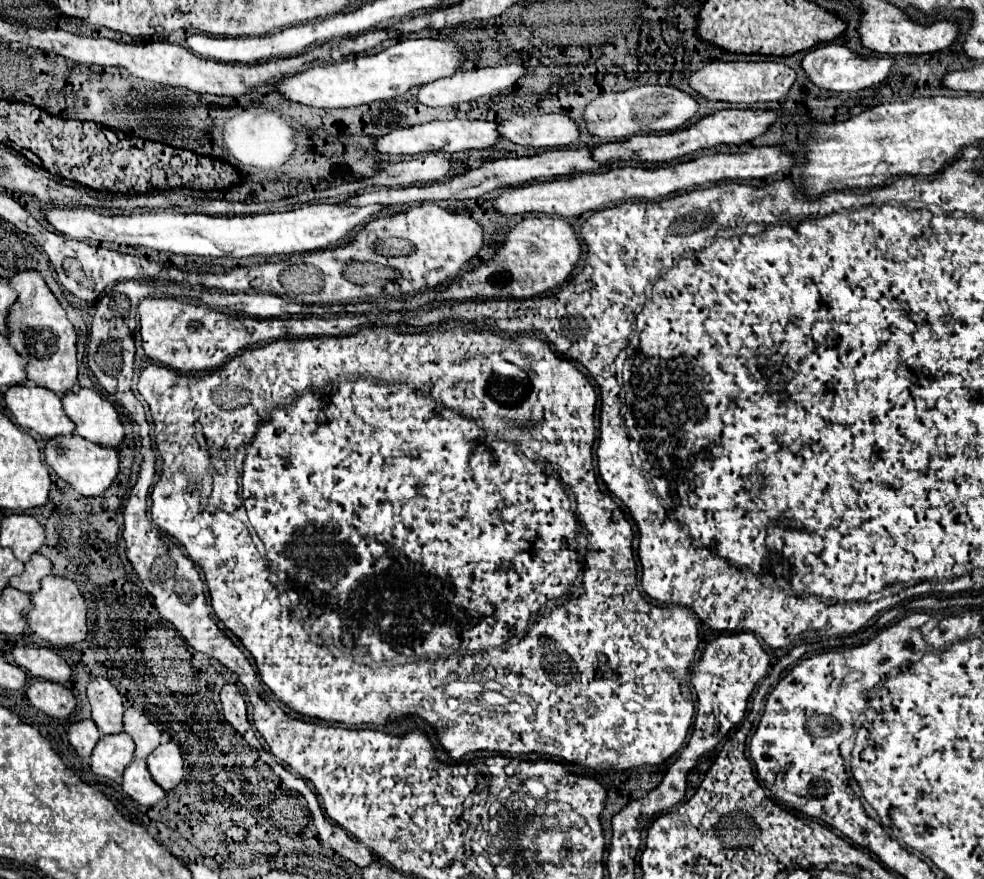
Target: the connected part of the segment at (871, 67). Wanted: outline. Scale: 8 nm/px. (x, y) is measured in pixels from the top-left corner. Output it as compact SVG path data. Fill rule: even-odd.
M839 44L819 46L801 58L801 68L805 70L805 76L817 88L831 90L831 92L857 92L857 90L865 90L873 84L879 84L889 74L891 64L893 64L893 60L889 56L861 58L859 54L853 54L849 48L839 46Z

